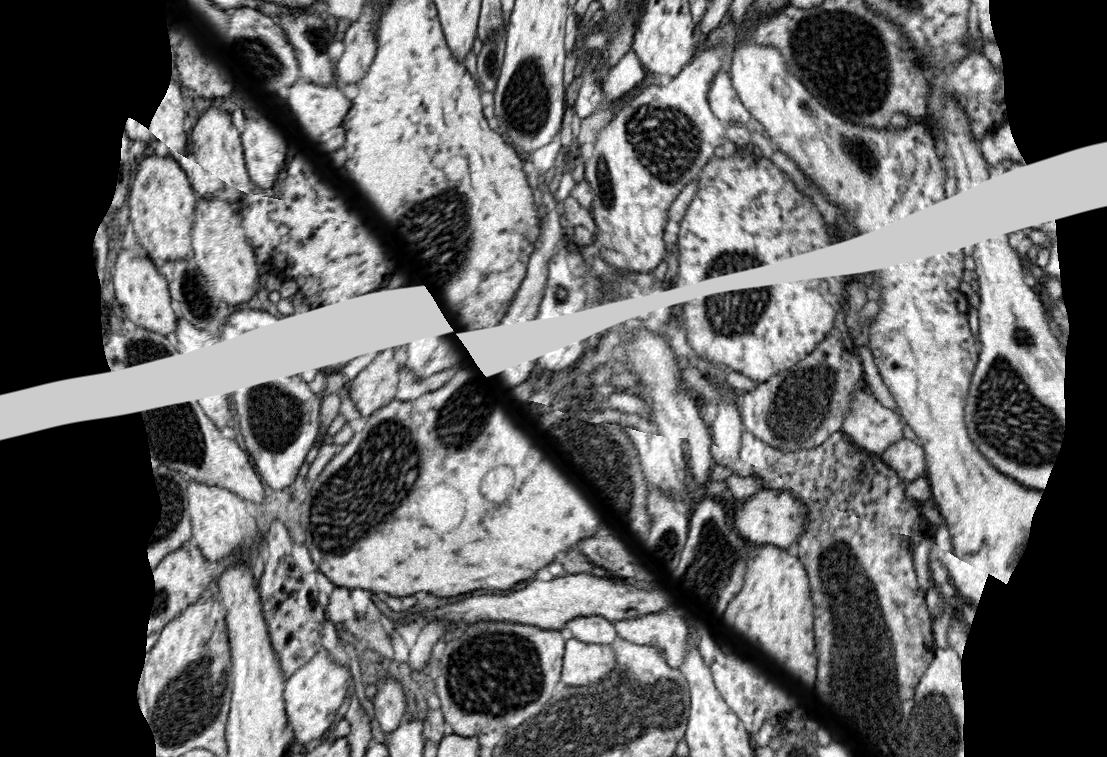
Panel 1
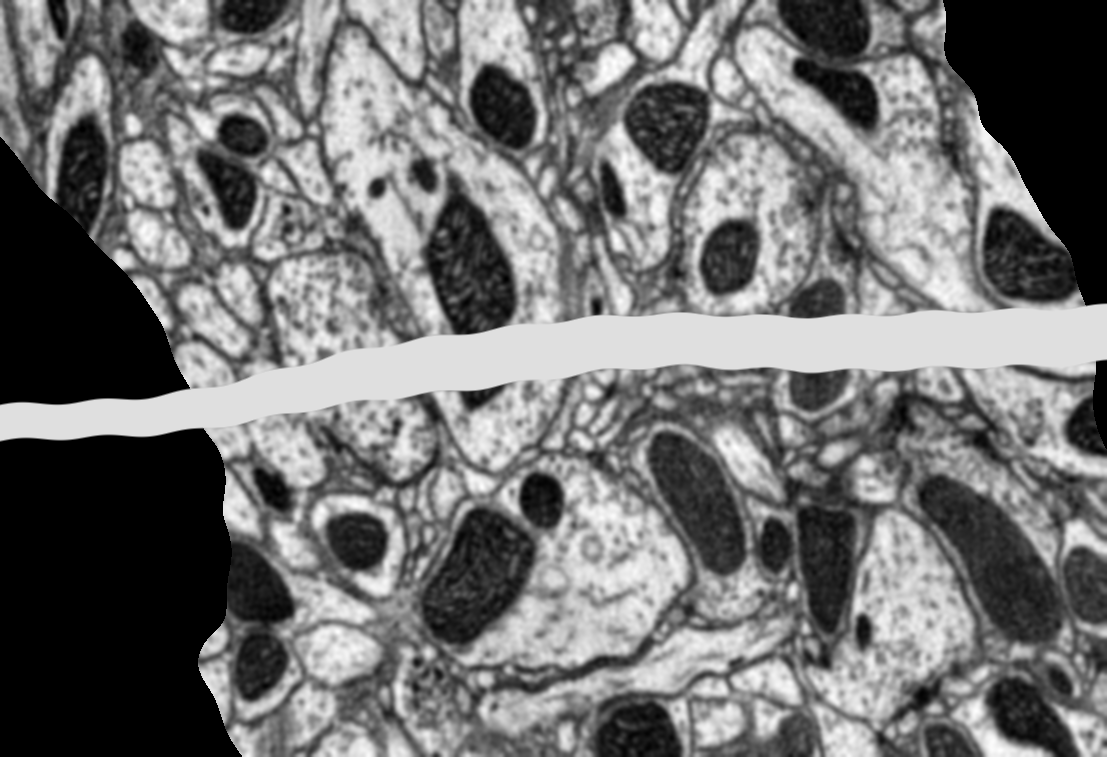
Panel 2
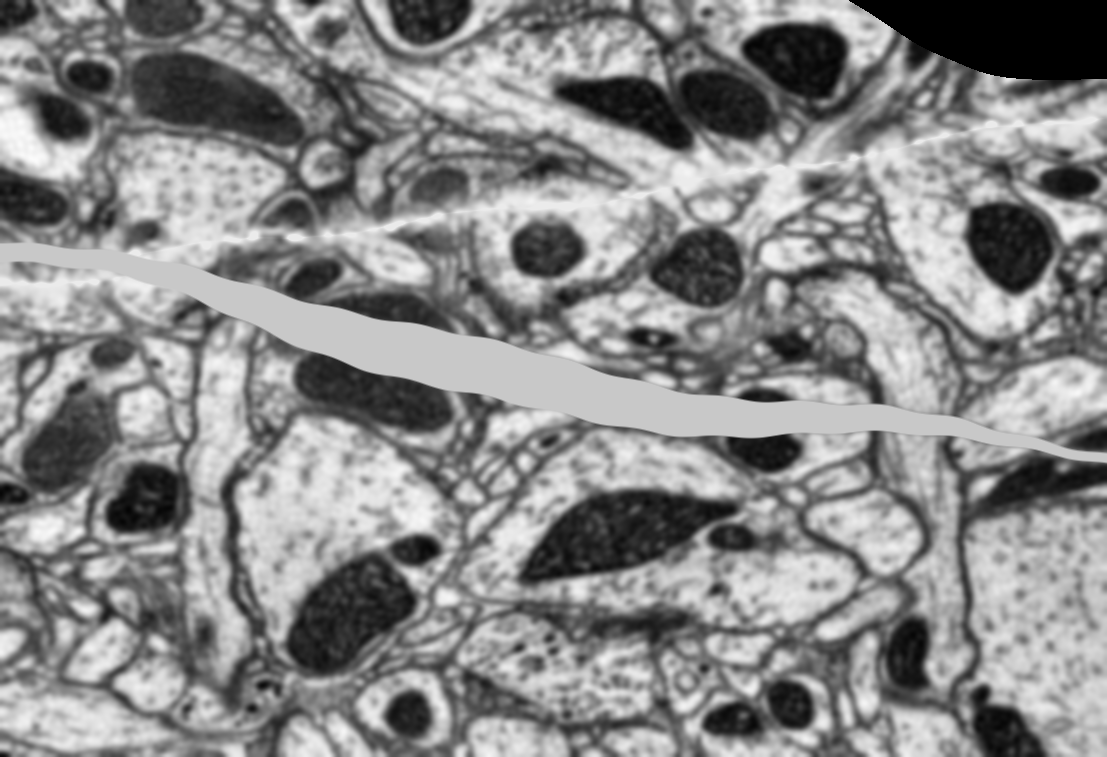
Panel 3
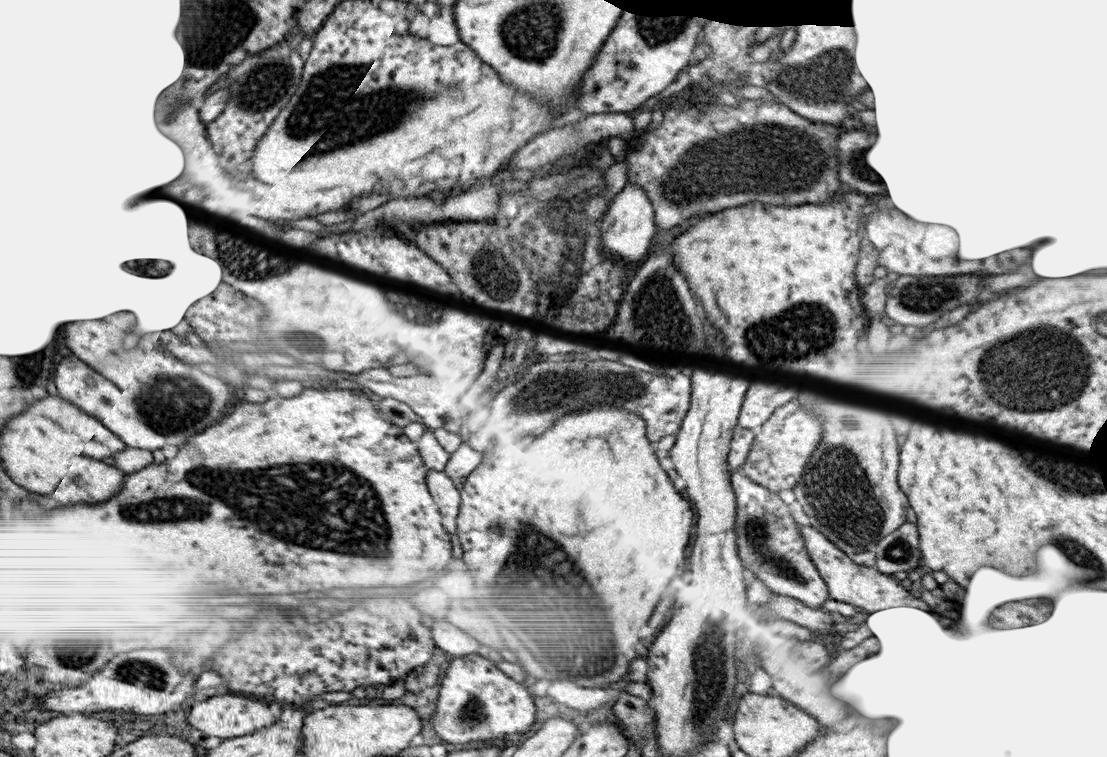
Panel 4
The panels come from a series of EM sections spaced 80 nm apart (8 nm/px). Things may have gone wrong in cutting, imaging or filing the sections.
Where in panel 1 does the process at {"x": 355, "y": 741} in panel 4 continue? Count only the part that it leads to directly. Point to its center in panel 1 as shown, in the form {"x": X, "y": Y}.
{"x": 217, "y": 244}

